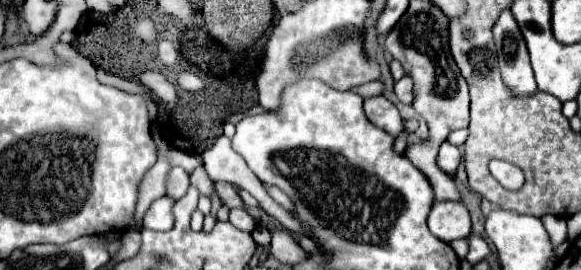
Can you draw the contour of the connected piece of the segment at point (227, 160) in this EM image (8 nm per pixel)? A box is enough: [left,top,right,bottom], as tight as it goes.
[203,135,307,235]

